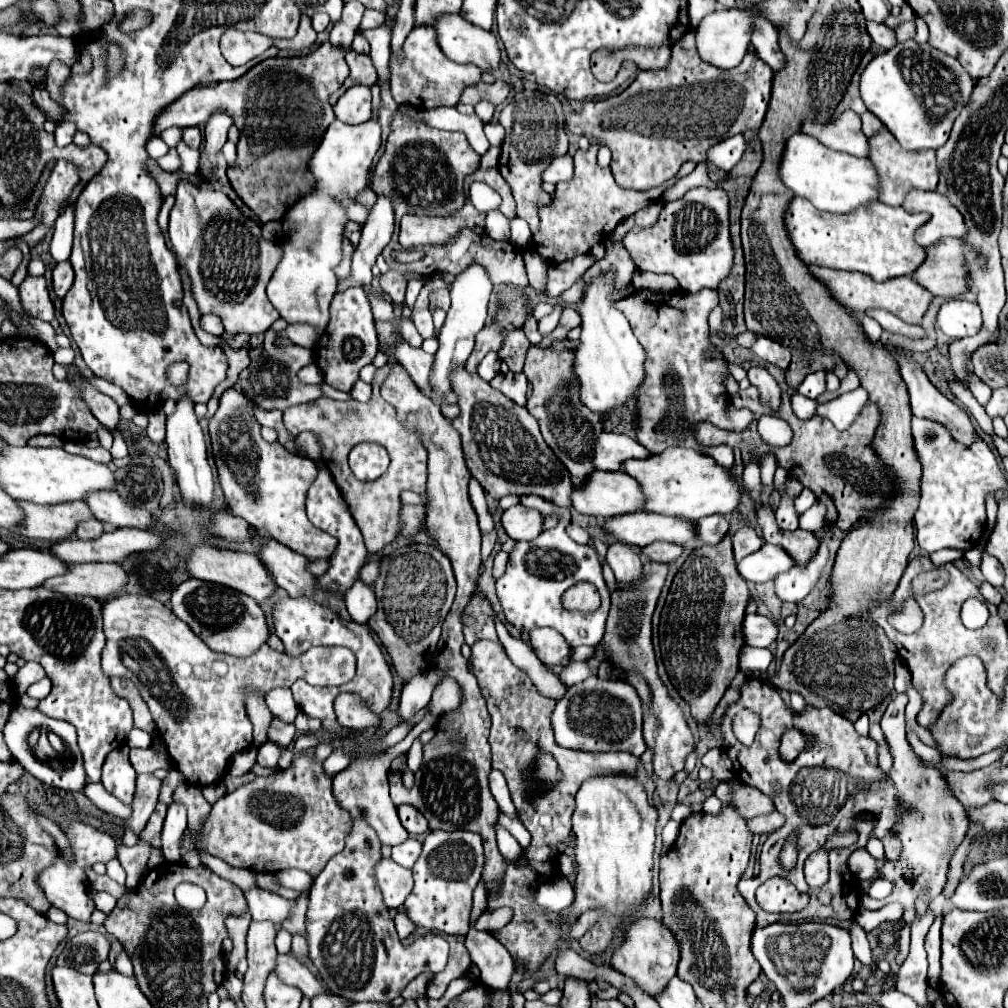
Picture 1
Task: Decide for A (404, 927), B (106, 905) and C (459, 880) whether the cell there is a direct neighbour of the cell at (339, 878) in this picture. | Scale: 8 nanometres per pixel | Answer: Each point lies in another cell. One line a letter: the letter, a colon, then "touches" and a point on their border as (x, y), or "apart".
A: touches (396, 930)
B: apart
C: touches (435, 931)

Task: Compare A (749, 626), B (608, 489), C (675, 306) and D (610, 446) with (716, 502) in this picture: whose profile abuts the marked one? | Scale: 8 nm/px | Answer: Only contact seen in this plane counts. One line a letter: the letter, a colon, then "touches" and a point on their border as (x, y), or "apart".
A: apart
B: touches (637, 485)
C: touches (694, 450)
D: touches (633, 458)

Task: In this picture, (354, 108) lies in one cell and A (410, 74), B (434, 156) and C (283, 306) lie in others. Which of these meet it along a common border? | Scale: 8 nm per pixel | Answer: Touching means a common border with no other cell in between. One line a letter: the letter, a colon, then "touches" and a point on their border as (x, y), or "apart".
A: apart
B: apart
C: touches (352, 124)

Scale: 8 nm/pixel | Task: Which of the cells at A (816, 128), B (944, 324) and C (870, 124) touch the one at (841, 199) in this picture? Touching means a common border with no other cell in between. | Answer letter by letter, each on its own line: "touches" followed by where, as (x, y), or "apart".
A: touches (831, 148)
B: apart
C: apart

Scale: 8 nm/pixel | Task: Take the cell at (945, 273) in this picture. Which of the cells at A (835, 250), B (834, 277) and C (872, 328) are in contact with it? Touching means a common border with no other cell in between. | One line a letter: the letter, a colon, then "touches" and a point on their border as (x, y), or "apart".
A: touches (921, 262)
B: touches (922, 286)
C: apart

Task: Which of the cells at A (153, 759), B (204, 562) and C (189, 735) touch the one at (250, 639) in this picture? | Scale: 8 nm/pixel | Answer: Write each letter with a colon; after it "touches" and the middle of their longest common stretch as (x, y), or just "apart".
A: apart
B: touches (226, 586)
C: touches (205, 642)

